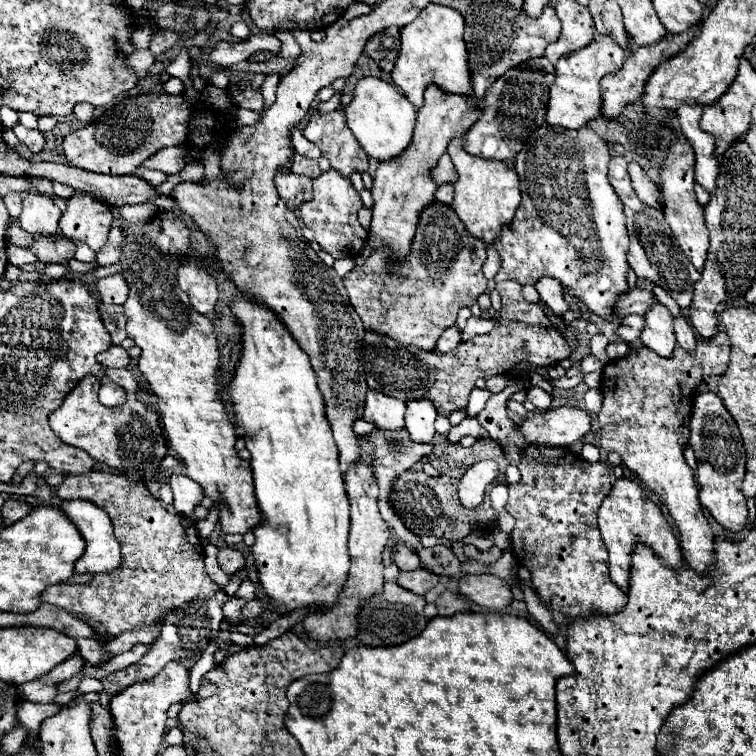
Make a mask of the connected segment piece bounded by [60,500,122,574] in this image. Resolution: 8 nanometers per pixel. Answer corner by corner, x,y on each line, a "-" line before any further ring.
66,500
60,504
60,508
70,516
70,520
78,526
84,542
86,542
86,550
84,554
78,558
76,562
76,572
80,574
110,574
114,570
120,568
122,564
122,556
120,556
120,544
118,540
114,538
114,532
112,532
112,524
110,524
110,518
108,514
98,508
96,504
92,502
86,502
86,500

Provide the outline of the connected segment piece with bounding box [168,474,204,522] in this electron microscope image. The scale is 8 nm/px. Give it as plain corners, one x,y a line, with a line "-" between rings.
172,474
170,476
170,488
174,492
174,508
178,514
182,516
188,516
190,520
196,522
196,516
194,516
194,508
200,504
202,496
200,494
200,486
190,480
188,476
182,476
182,474

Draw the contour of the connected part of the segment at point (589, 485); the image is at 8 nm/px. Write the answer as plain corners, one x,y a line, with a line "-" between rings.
528,446
522,450
522,462
518,464
522,480
508,486
506,512
516,520
512,530
512,552
520,566
526,566
532,574
532,586
540,600
554,612
570,618
584,618
596,614
618,614
626,606
624,592
612,584
608,574
608,552
598,530
598,508
612,488
610,470
604,462
586,462
572,454
568,448

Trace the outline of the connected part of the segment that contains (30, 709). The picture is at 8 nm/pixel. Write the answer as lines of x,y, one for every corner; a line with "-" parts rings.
20,700
16,704
16,716
18,722
28,730
28,738
30,742
38,742
38,730
44,718
54,716
60,710
58,704
34,704
28,700

